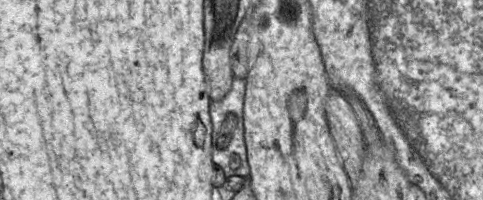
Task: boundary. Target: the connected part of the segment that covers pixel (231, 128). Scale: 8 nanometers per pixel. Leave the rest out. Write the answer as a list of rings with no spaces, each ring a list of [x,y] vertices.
[[[245,77],[233,78],[230,91],[224,98],[210,102],[209,114],[212,122],[212,161],[222,168],[225,177],[238,175],[244,178],[250,175],[250,166],[247,159],[247,149],[244,138],[244,97]]]

